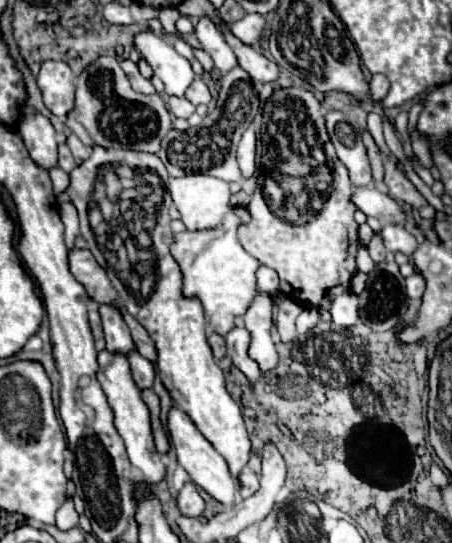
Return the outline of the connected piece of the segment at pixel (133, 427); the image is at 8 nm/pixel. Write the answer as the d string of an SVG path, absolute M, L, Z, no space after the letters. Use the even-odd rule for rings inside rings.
M108 350L98 352L98 380L102 384L104 394L108 396L108 404L110 404L110 408L114 412L114 424L116 424L116 428L118 428L118 432L120 432L124 444L126 444L128 458L130 458L132 466L136 466L150 484L160 482L166 476L166 466L160 462L158 452L154 448L148 408L142 402L140 390L132 380L128 358L124 354L118 354L118 352L116 354L108 352Z

